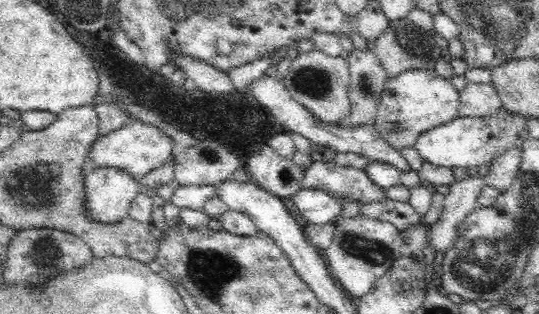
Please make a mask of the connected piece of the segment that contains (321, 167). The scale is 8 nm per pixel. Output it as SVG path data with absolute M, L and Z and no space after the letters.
M314 161L305 170L302 189L324 190L333 198L368 204L390 200L384 190L372 183L365 169L344 168L336 162Z

